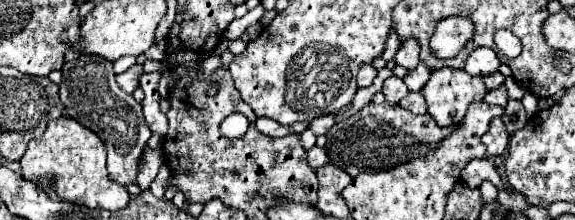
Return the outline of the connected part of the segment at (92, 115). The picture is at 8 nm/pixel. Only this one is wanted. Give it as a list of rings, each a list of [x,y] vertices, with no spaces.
[[[79,55],[77,59],[67,61],[61,73],[63,81],[59,83],[59,95],[61,103],[65,105],[65,113],[101,137],[107,147],[107,171],[111,179],[121,185],[133,183],[139,155],[151,137],[151,129],[145,125],[141,105],[133,99],[133,95],[125,93],[117,85],[113,63],[101,59],[99,55]]]

